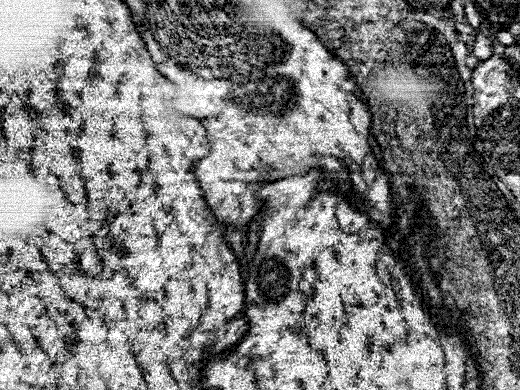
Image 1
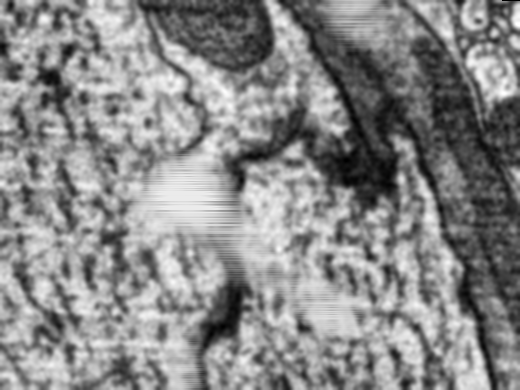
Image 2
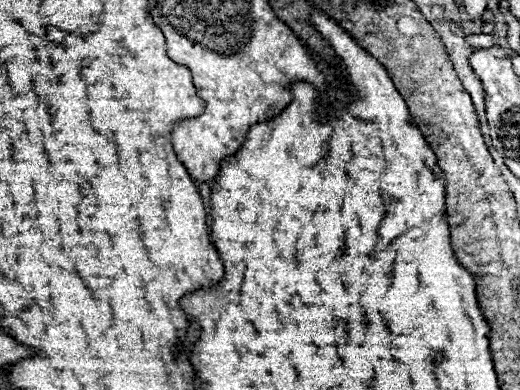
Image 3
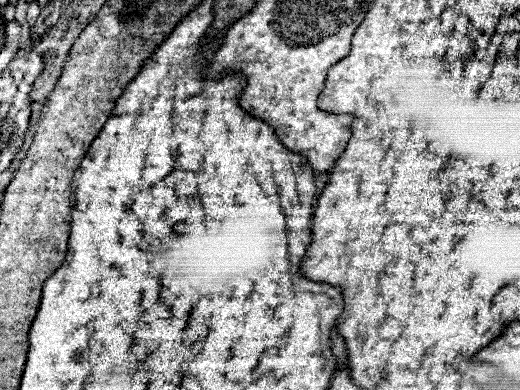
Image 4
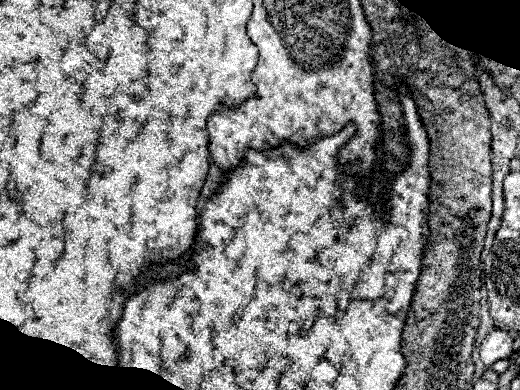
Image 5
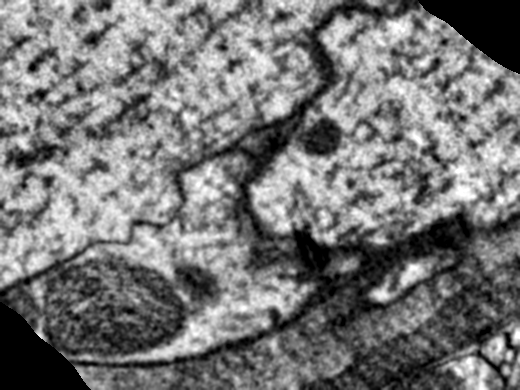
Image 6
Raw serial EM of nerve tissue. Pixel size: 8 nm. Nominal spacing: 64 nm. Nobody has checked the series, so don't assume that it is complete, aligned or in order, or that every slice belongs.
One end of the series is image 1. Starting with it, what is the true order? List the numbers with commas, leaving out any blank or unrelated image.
1, 6, 2, 5, 3, 4

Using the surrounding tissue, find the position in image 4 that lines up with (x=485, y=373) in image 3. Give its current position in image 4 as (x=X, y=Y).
(x=34, y=373)

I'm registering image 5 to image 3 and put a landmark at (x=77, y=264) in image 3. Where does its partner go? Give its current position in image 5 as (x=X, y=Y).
(x=67, y=164)

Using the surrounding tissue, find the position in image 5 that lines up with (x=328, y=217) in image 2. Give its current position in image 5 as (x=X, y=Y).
(x=308, y=248)

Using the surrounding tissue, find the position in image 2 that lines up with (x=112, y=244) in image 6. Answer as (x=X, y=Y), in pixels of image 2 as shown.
(x=174, y=66)

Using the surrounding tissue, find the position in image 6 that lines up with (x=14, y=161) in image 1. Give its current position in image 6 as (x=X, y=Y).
(x=38, y=78)

